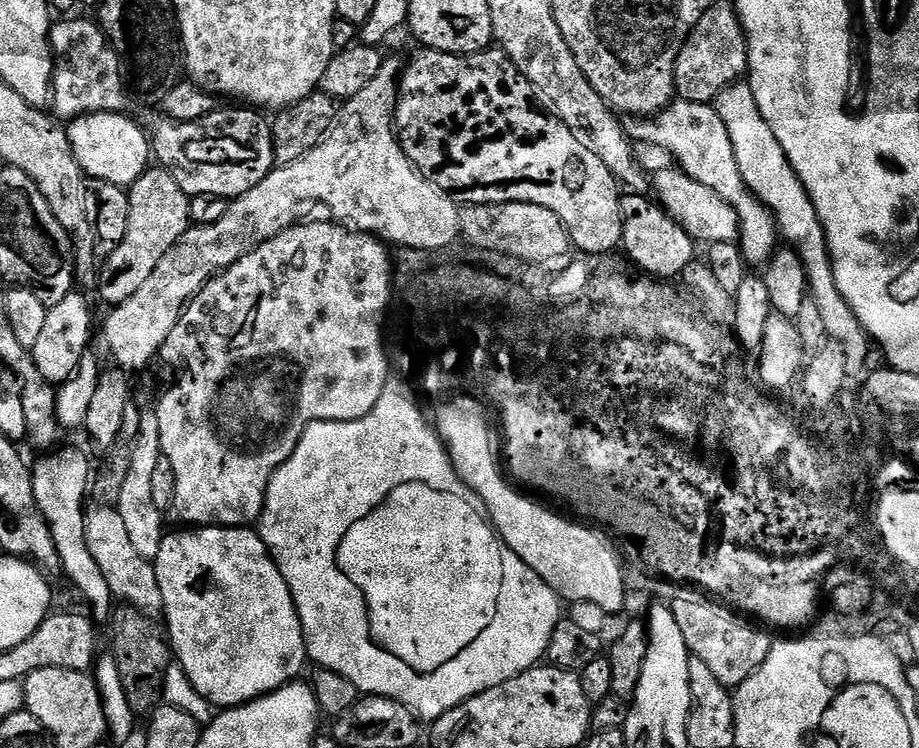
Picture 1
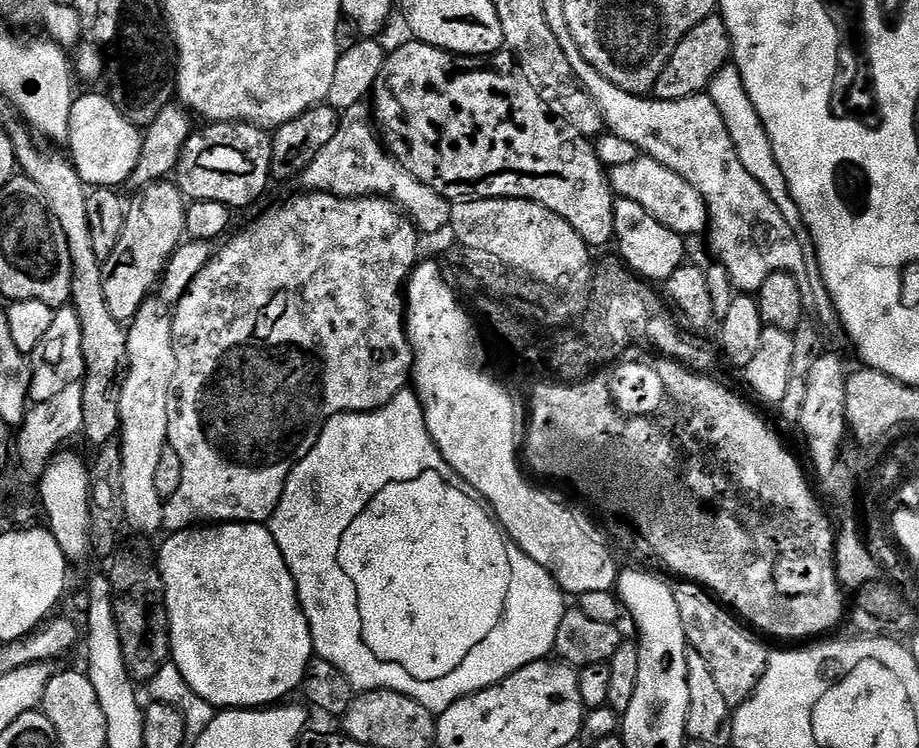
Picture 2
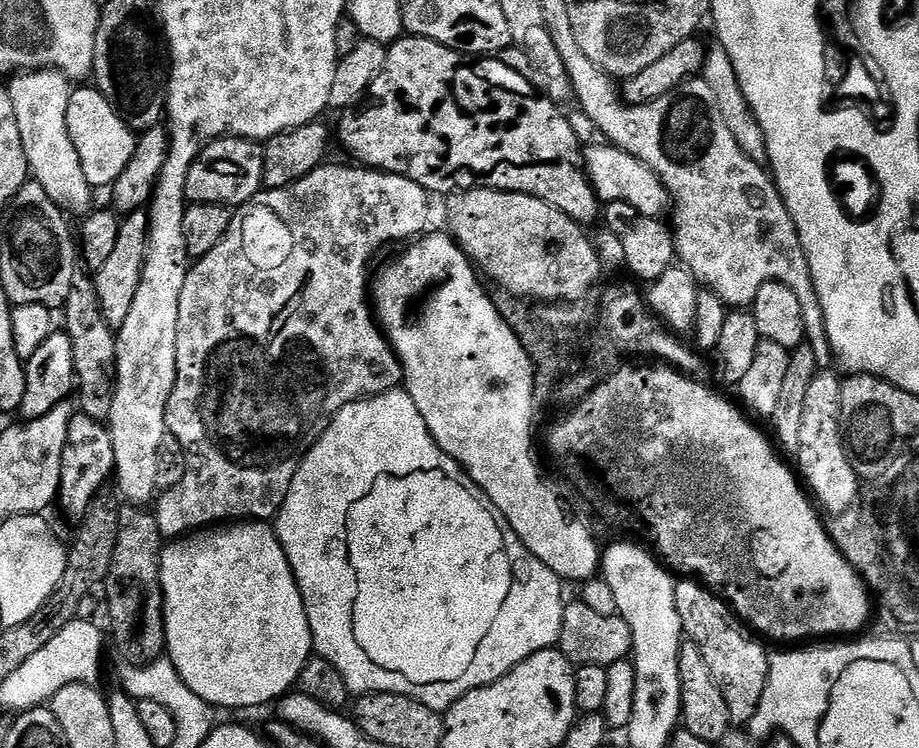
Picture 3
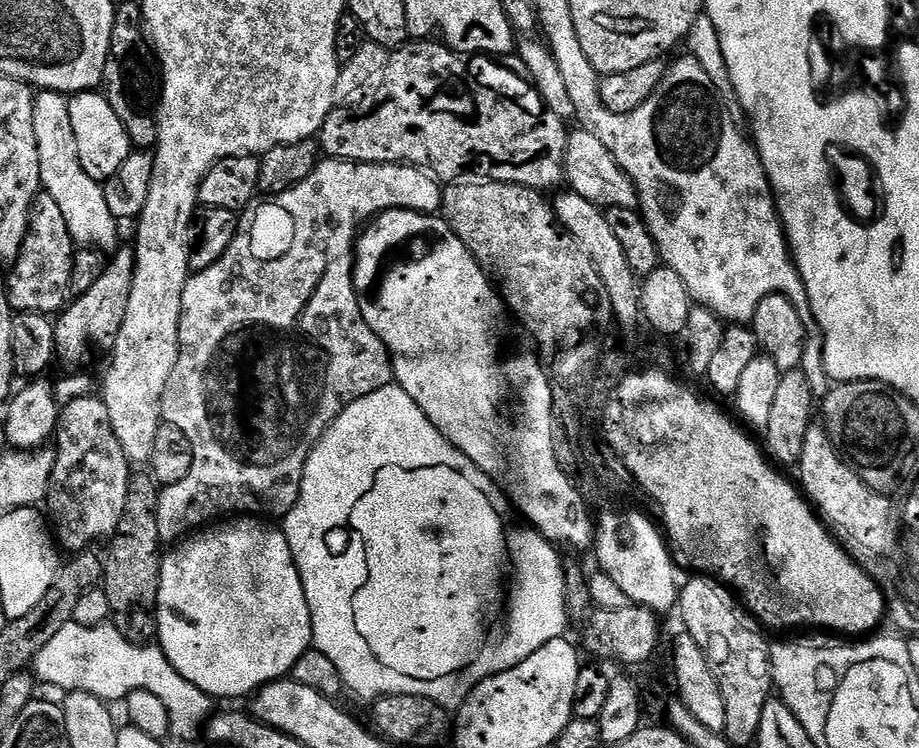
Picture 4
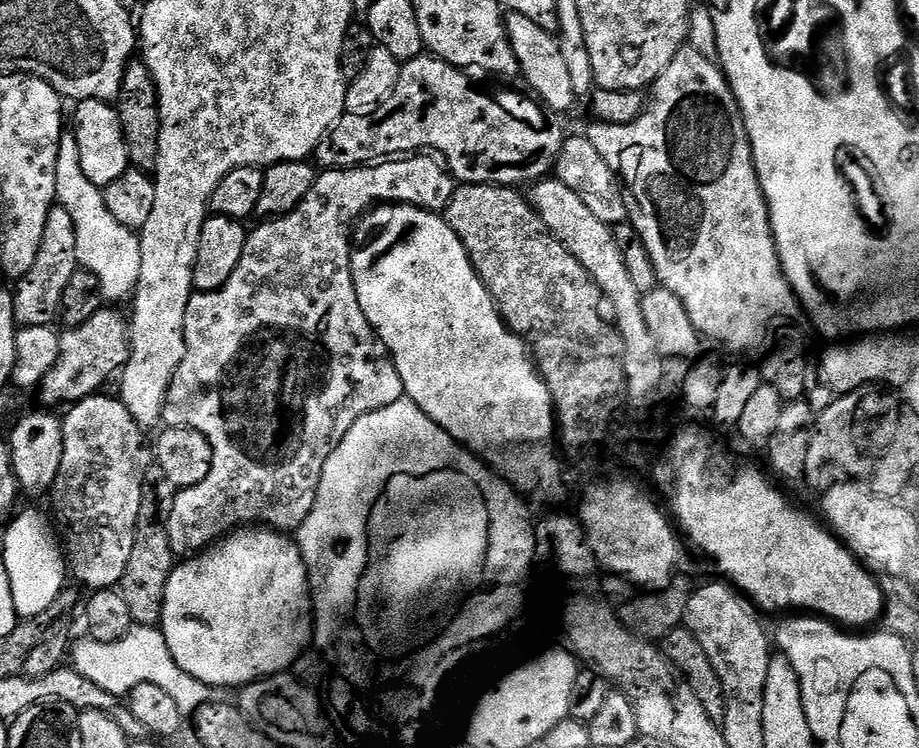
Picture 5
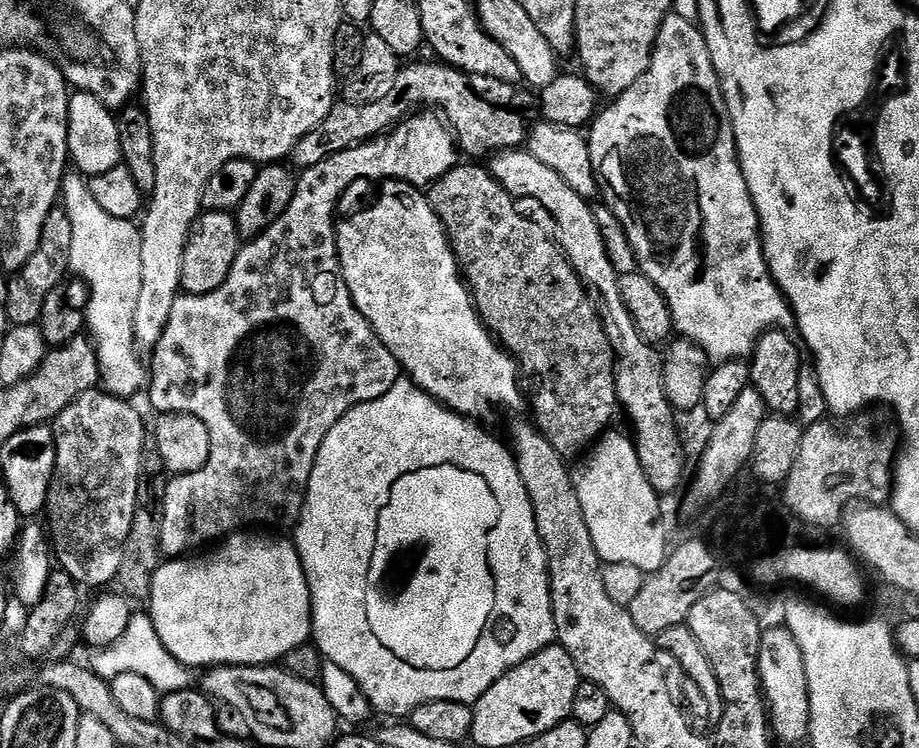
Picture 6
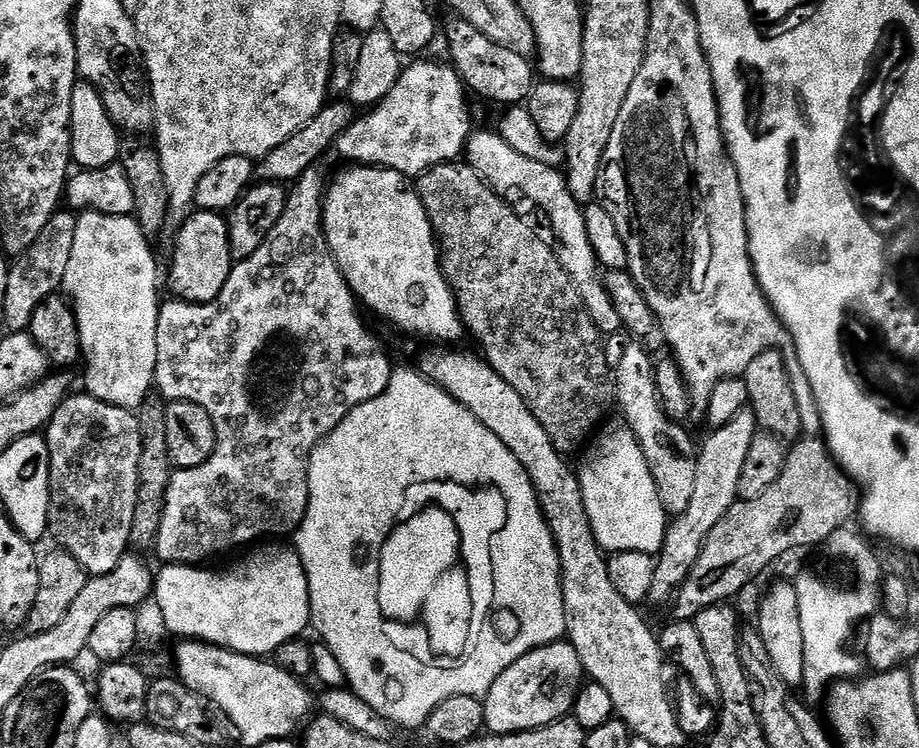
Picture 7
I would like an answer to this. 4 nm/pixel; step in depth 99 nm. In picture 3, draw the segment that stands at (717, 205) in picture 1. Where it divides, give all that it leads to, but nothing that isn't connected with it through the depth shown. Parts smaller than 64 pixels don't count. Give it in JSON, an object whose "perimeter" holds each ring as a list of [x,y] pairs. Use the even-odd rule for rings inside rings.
{"perimeter":[[[607,142],[587,146],[582,152],[582,167],[588,183],[604,204],[626,202],[626,206],[634,206],[634,210],[638,210],[638,214],[646,214],[646,218],[660,218],[669,211],[670,197],[666,186],[658,174],[654,174],[646,162],[634,158],[634,154],[626,154],[626,150],[615,148]]]}

